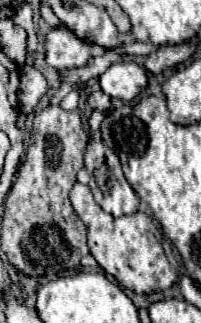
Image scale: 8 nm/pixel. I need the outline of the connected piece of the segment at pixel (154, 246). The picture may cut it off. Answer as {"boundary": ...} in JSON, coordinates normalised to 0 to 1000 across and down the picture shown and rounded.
{"boundary":[[[393,563],[363,576],[343,613],[353,613],[363,650],[433,700],[443,780],[463,786],[483,817],[532,848],[552,848],[612,892],[672,898],[682,910],[811,904],[891,867],[881,836],[851,824],[851,811],[811,774],[811,718],[791,712],[751,656],[682,650],[662,663],[562,675],[562,669],[522,663],[493,644],[493,632],[463,619],[443,576],[413,576]]]}

